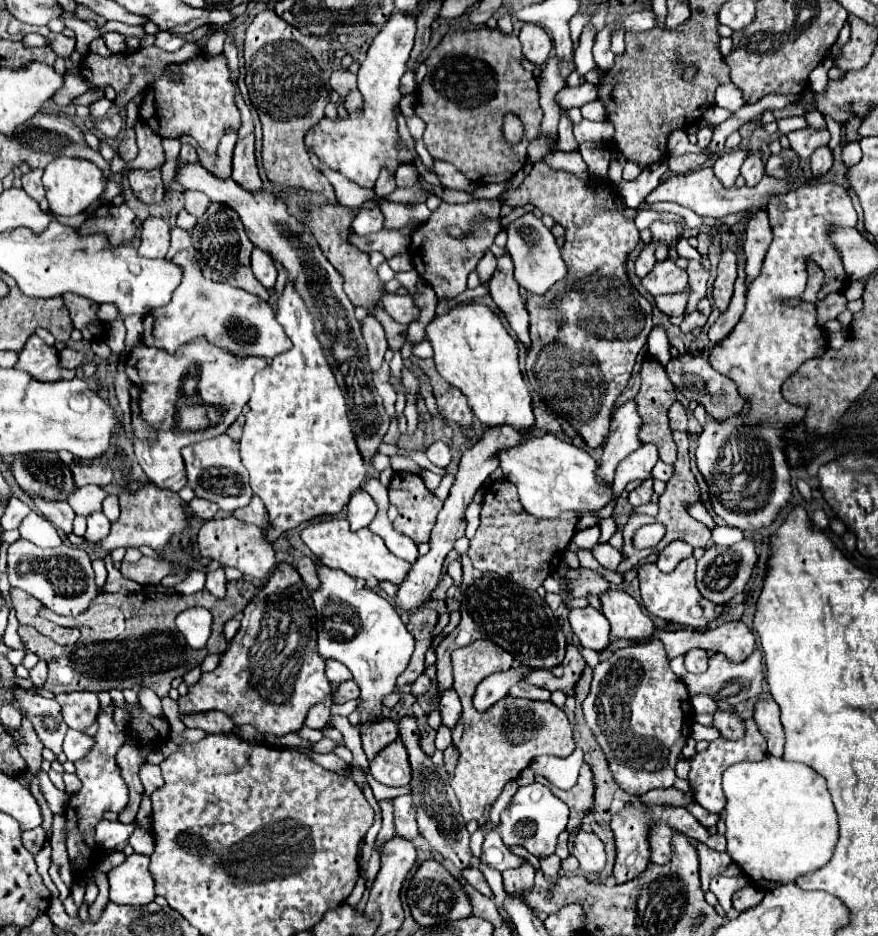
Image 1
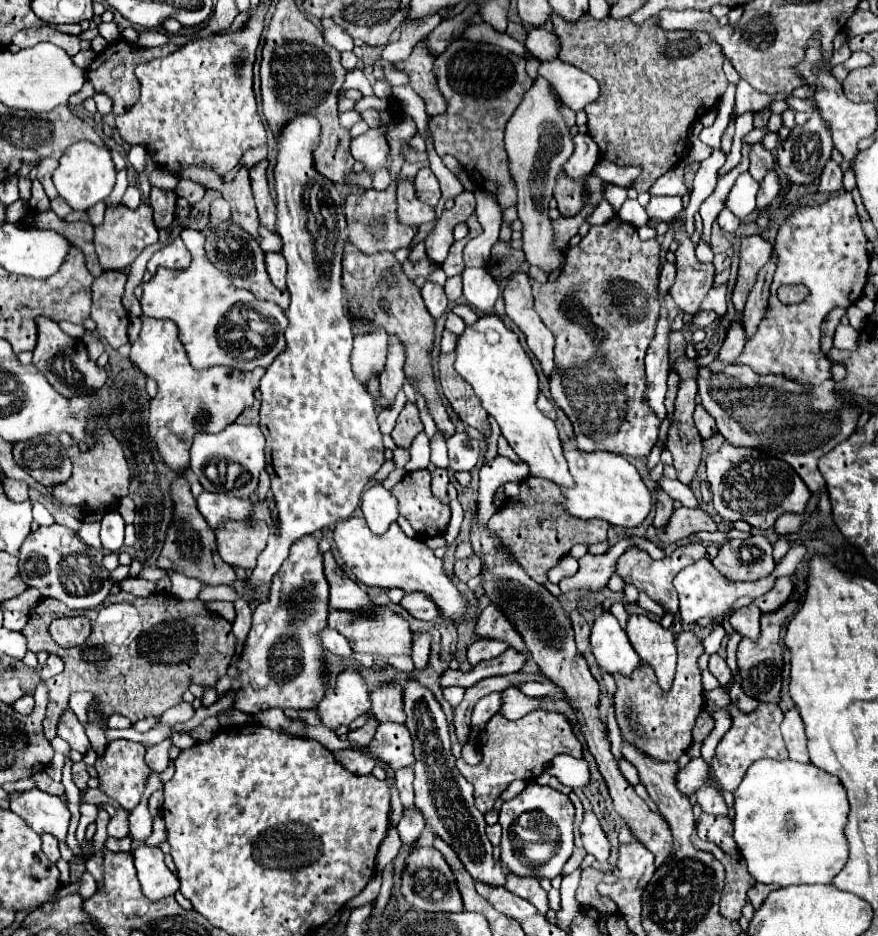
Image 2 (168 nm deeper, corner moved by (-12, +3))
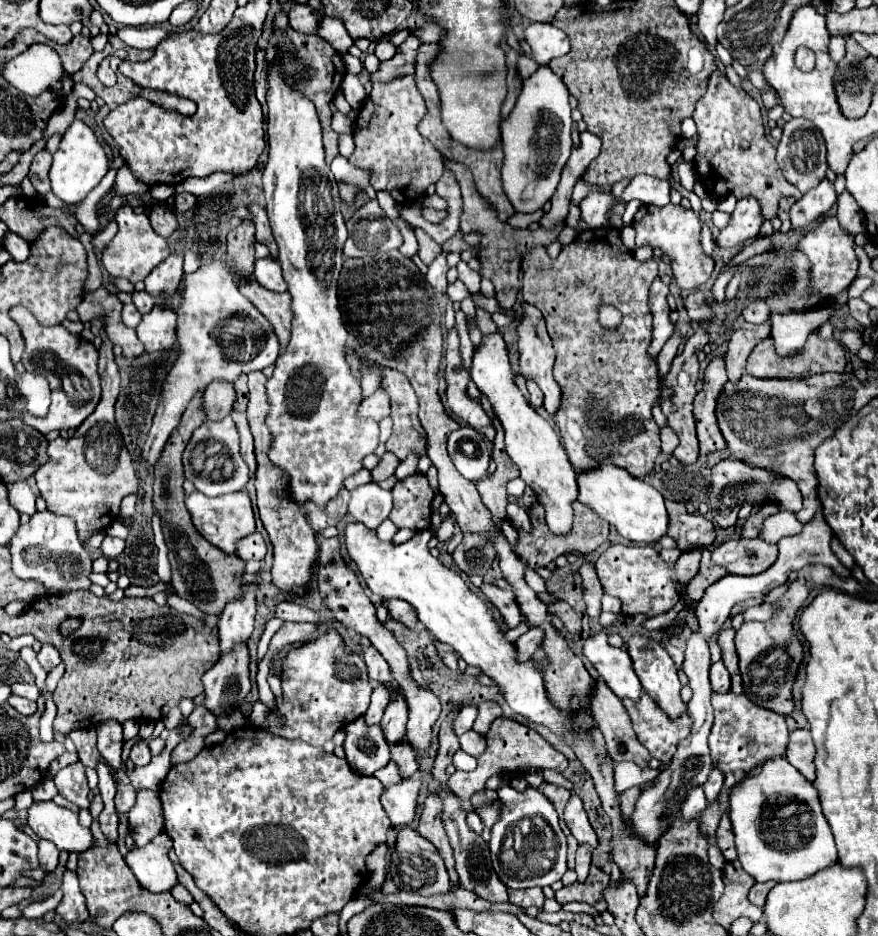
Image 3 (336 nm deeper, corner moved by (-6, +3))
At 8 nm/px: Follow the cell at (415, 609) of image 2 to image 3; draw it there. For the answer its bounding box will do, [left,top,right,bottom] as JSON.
[386,600,418,628]

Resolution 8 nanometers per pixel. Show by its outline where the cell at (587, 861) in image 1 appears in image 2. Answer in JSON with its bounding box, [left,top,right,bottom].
[580,812,610,862]

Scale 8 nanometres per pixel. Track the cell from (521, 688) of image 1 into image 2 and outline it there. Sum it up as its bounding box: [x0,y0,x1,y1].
[502,686,542,720]

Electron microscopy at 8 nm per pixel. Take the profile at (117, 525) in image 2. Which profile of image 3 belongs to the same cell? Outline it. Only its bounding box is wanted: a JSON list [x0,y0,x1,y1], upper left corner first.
[102,536,126,558]

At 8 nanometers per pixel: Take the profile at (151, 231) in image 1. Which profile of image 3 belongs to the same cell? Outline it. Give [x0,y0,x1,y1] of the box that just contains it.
[144,254,182,296]

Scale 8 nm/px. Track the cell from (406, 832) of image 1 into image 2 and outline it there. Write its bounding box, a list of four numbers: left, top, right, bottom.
[396,768,414,808]

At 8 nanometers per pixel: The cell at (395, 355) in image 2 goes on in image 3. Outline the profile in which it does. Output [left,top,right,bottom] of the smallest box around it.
[358,390,390,422]

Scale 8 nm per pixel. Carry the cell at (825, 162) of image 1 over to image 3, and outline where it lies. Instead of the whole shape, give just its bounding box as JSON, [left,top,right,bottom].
[790,178,836,230]

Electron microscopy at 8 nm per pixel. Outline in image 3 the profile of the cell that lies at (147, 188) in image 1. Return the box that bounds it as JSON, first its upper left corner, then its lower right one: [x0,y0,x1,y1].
[150,206,178,238]

